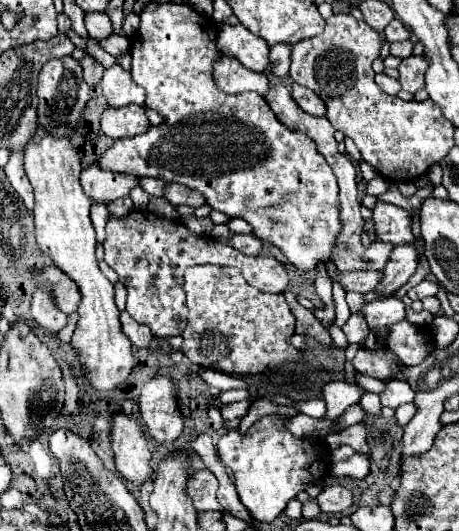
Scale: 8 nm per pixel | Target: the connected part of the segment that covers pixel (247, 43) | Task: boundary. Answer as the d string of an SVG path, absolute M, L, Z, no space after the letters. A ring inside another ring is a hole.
M220 23L217 26L217 45L225 57L239 59L251 71L263 73L269 67L269 45L243 25Z

